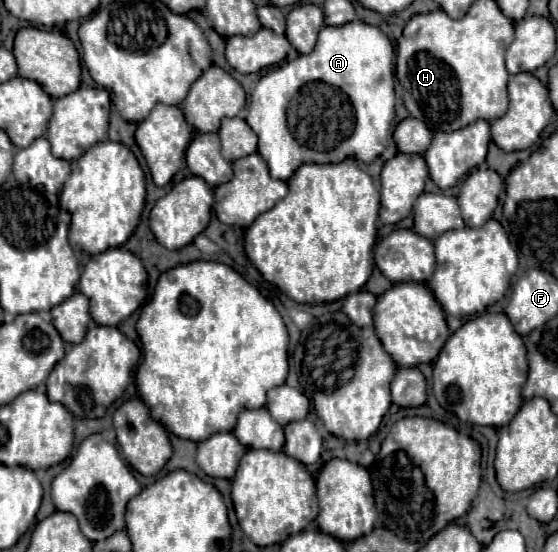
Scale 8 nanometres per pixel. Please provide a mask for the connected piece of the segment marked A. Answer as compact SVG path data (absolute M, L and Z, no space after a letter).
M350 21L342 27L324 25L310 55L298 55L294 61L286 61L262 75L250 95L246 123L258 135L258 153L266 161L270 177L288 181L302 163L340 163L348 157L372 163L386 149L386 139L396 117L392 61L394 47L378 27Z

